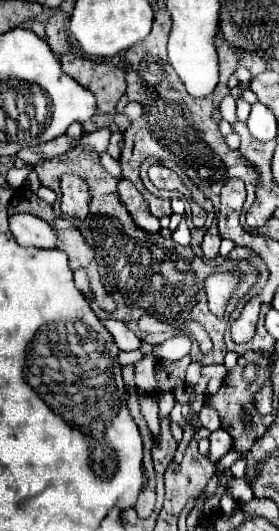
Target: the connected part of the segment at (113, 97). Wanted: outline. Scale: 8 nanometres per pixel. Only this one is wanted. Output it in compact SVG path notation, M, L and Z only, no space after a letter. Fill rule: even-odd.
M72 53L62 55L60 65L66 75L76 79L84 89L88 89L96 97L100 113L114 113L118 99L126 91L126 79L122 69L108 61L76 57Z

